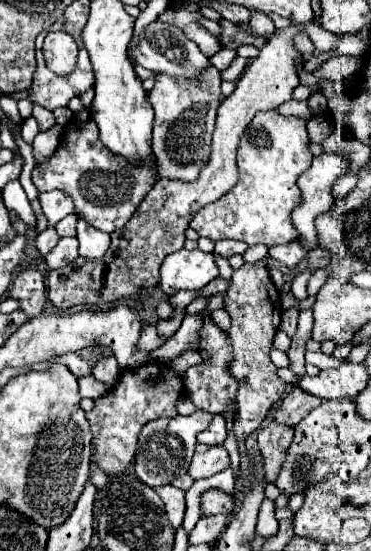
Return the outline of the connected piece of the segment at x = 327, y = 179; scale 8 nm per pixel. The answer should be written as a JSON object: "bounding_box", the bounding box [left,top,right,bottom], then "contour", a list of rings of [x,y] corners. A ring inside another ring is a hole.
{"bounding_box":[293,152,351,250],"contour":[[[323,152],[321,156],[313,158],[313,164],[307,172],[303,172],[297,180],[301,192],[303,192],[303,202],[293,210],[293,224],[299,230],[299,238],[307,244],[309,250],[317,248],[317,230],[315,230],[315,218],[327,210],[331,210],[331,206],[335,204],[333,196],[331,196],[331,186],[337,182],[337,178],[341,178],[347,168],[351,166],[349,158],[341,152]]]}

